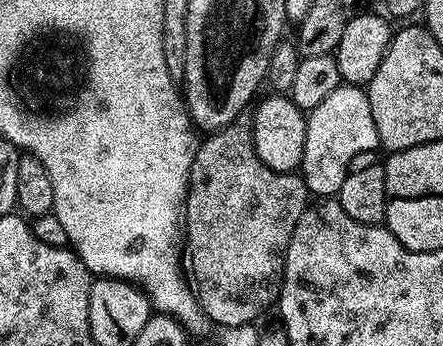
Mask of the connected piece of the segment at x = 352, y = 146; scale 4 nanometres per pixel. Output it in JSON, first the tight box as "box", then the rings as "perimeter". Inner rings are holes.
{"box":[299,83,378,198],"perimeter":[[[342,83],[327,95],[327,99],[323,99],[323,103],[319,103],[319,107],[308,110],[299,175],[314,198],[332,198],[343,187],[343,179],[347,179],[354,164],[352,161],[373,148],[376,150],[378,145],[368,92],[360,85]]]}

